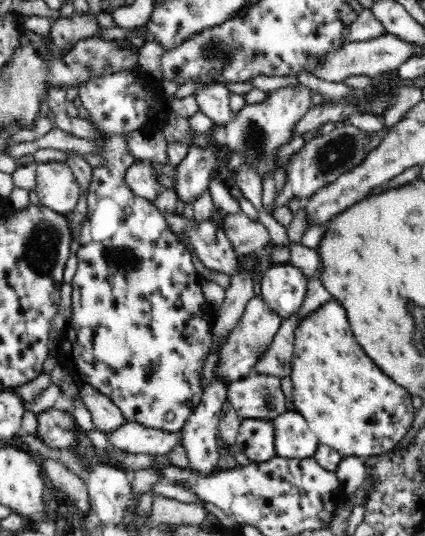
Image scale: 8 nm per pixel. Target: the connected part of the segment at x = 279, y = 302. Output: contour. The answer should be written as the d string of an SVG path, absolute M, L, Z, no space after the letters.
M289 261L271 264L260 289L264 302L282 319L298 313L308 291L308 276Z

